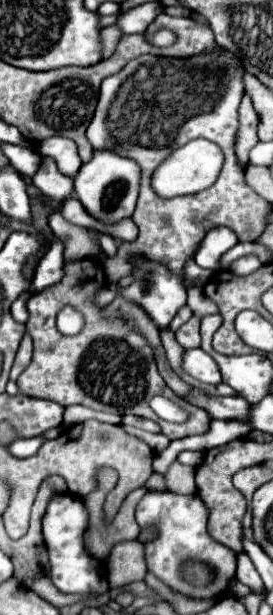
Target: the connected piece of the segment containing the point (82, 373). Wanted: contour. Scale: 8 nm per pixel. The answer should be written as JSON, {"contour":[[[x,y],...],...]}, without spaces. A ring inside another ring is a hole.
{"contour":[[[85,258],[65,264],[65,276],[59,282],[59,286],[51,286],[39,294],[31,294],[33,298],[29,298],[27,302],[29,320],[25,326],[27,334],[33,338],[35,350],[33,350],[33,366],[27,366],[27,370],[17,380],[19,392],[41,400],[53,400],[61,406],[81,404],[111,414],[133,414],[149,418],[161,426],[161,432],[167,438],[173,440],[193,434],[205,434],[211,422],[209,414],[203,412],[201,408],[183,402],[183,398],[175,396],[165,386],[163,378],[157,372],[153,352],[147,340],[141,338],[137,330],[123,324],[121,320],[107,320],[105,316],[101,316],[99,308],[91,302],[93,294],[103,284],[105,284],[103,268],[97,266],[91,258]],[[63,306],[73,306],[85,318],[83,330],[75,336],[65,336],[55,326],[57,314],[61,312]],[[157,394],[173,400],[175,404],[183,404],[183,410],[187,410],[189,414],[187,422],[173,424],[157,418],[157,414],[149,408],[149,400]]]}

